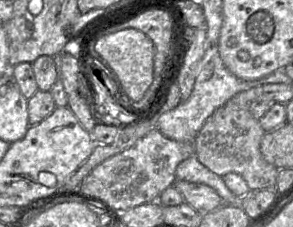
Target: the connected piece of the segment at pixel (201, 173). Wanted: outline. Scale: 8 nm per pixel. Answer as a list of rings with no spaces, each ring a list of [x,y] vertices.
[[[196,155],[190,156],[177,166],[176,180],[208,185],[219,194],[224,204],[239,204],[240,198],[237,198],[226,186],[222,176],[205,167]]]

